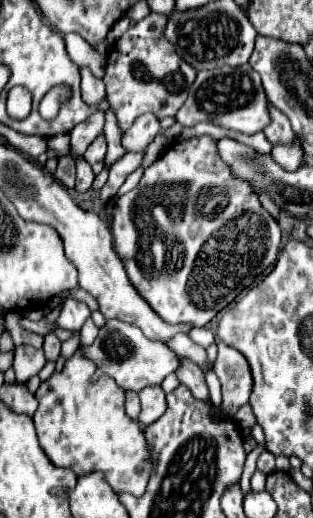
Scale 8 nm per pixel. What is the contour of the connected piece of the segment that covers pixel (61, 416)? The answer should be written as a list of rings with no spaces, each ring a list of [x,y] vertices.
[[[80,349],[72,357],[66,359],[66,365],[62,373],[54,373],[48,381],[40,383],[36,391],[38,399],[38,409],[34,413],[34,425],[36,425],[36,435],[40,441],[40,447],[48,455],[52,463],[58,467],[68,467],[76,475],[88,475],[94,471],[100,471],[106,479],[106,483],[116,491],[128,491],[132,495],[142,495],[146,489],[146,483],[150,479],[150,451],[146,447],[146,439],[142,435],[140,423],[132,421],[124,413],[124,391],[110,379],[108,375],[100,375],[96,363],[84,357]]]

